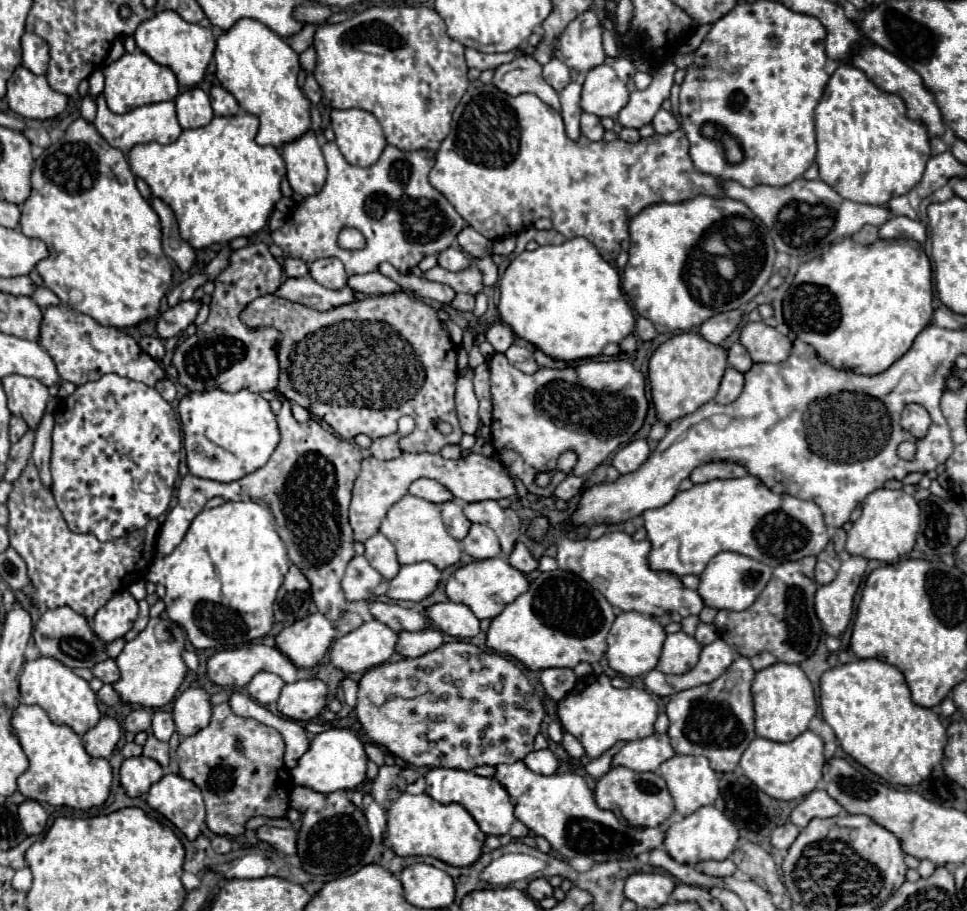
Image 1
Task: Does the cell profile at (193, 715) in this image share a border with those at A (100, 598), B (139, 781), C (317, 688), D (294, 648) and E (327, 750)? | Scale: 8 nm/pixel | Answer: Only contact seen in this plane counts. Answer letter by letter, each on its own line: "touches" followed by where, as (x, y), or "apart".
A: apart
B: apart
C: apart
D: apart
E: apart

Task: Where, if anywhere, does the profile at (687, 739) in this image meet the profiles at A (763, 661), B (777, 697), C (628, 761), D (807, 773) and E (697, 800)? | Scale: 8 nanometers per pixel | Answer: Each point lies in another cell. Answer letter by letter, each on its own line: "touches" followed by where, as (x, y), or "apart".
A: touches (752, 665)
B: touches (753, 704)
C: touches (670, 743)
D: touches (744, 751)
E: touches (703, 757)

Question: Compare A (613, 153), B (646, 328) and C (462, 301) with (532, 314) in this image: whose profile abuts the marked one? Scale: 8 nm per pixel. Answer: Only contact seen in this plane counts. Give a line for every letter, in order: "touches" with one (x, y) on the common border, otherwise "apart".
A: touches (594, 246)
B: touches (635, 324)
C: apart

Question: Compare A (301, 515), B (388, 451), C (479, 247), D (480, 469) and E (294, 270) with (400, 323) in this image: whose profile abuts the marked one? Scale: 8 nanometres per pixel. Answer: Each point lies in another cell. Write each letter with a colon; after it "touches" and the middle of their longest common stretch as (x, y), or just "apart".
A: touches (331, 429)
B: touches (382, 436)
C: apart
D: touches (421, 452)
E: apart

